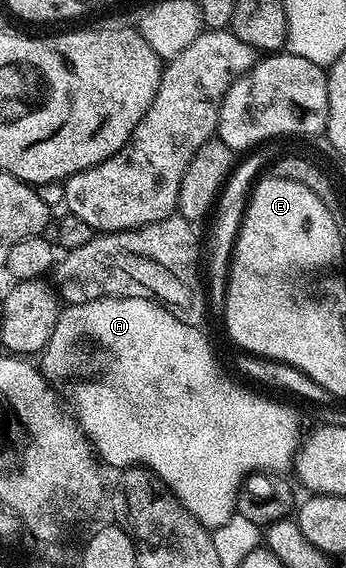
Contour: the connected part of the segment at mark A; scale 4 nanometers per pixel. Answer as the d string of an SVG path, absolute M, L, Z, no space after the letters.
M120 297L119 299L97 299L87 303L71 303L63 306L58 313L56 329L52 329L52 337L48 345L40 352L40 370L47 380L71 379L74 382L74 403L78 406L76 423L81 428L83 435L90 441L97 458L103 464L117 469L127 467L144 467L170 490L174 496L189 509L197 519L208 529L224 525L231 515L235 514L238 501L238 487L246 480L248 475L256 471L269 471L271 473L285 472L285 467L295 462L300 451L300 440L303 438L304 430L298 424L298 415L290 407L277 403L274 399L265 399L238 383L233 383L224 372L218 368L218 359L210 348L208 340L202 336L203 332L192 325L184 325L168 309L160 304L153 303L140 297Z

